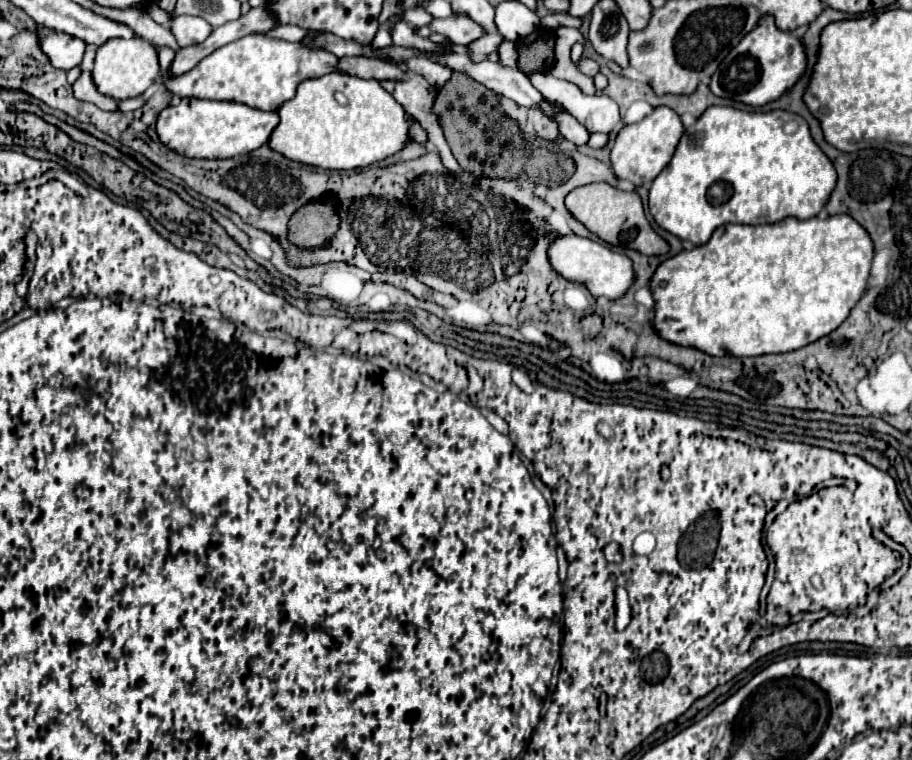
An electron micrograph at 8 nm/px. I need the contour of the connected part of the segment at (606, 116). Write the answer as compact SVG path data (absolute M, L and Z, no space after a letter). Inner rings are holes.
M526 73L528 81L548 99L558 101L590 133L612 133L620 113L614 99L606 95L582 95L580 89L550 73Z

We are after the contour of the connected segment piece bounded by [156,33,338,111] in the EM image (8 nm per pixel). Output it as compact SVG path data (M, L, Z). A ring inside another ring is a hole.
M260 33L246 35L236 43L228 43L218 47L212 55L204 57L192 71L180 77L168 79L168 66L163 62L171 62L175 51L170 48L156 46L161 74L158 79L164 79L168 91L176 93L178 97L198 97L198 99L216 99L216 101L234 101L244 103L248 107L260 111L276 111L284 101L292 99L300 81L310 77L320 77L324 73L336 71L336 55L326 53L322 49L314 51L302 47L300 43L288 43L264 37Z

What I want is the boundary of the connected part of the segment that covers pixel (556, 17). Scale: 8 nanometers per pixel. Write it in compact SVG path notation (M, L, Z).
M566 13L551 14L541 19L541 26L549 29L559 29L560 27L579 29L582 24L582 18L570 17Z

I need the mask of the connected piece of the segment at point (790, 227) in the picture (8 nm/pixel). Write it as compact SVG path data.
M832 215L832 217L812 217L806 221L798 219L784 219L782 223L774 225L722 225L718 227L710 241L704 245L698 245L690 251L680 251L678 255L662 261L656 269L656 273L650 279L650 291L654 297L654 331L668 343L680 345L680 347L694 347L698 351L704 351L708 355L724 357L724 355L764 355L764 353L786 353L800 349L828 333L832 333L850 313L850 309L858 303L860 295L866 289L866 281L870 275L870 265L874 257L874 247L870 241L870 235L848 215Z

